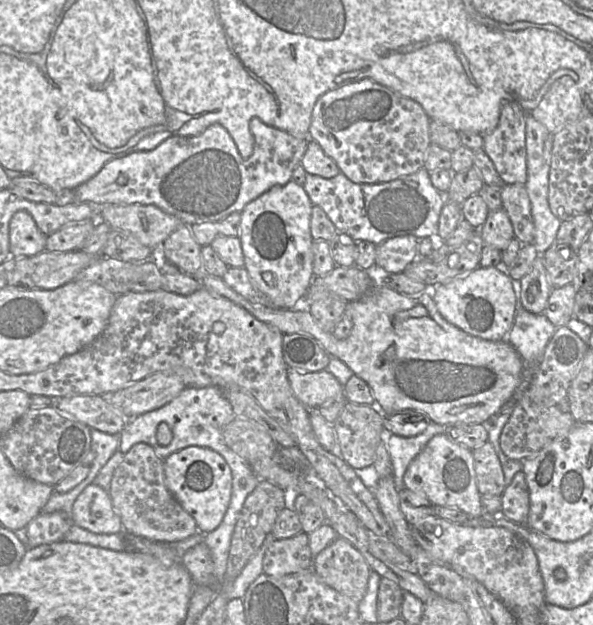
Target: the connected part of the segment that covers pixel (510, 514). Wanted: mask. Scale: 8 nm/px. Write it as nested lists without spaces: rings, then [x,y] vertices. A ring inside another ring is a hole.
[[[517,472],[501,495],[501,513],[509,521],[526,525],[529,513],[529,495],[525,476]]]

